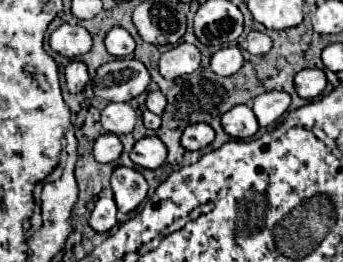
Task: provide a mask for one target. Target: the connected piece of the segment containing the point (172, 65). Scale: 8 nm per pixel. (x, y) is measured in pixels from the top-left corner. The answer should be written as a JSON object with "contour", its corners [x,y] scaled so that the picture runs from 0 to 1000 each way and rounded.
{"contour":[[[525,164],[519,179],[472,202],[466,279],[478,302],[513,302],[542,279],[566,279],[583,256],[583,195],[554,164]]]}

